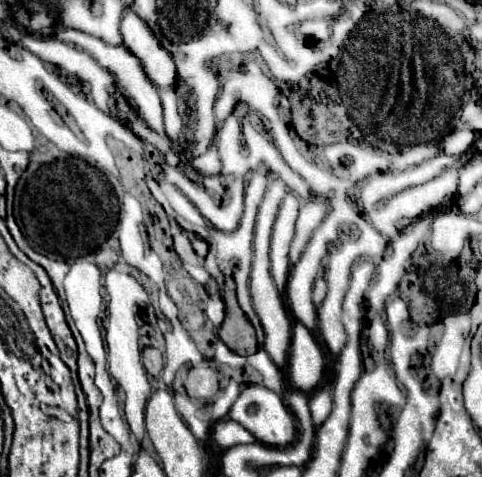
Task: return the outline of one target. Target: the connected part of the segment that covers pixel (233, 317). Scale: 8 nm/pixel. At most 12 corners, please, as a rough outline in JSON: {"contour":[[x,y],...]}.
{"contour":[[231,276],[223,284],[225,322],[219,338],[239,356],[257,352],[257,336],[235,298]]}

